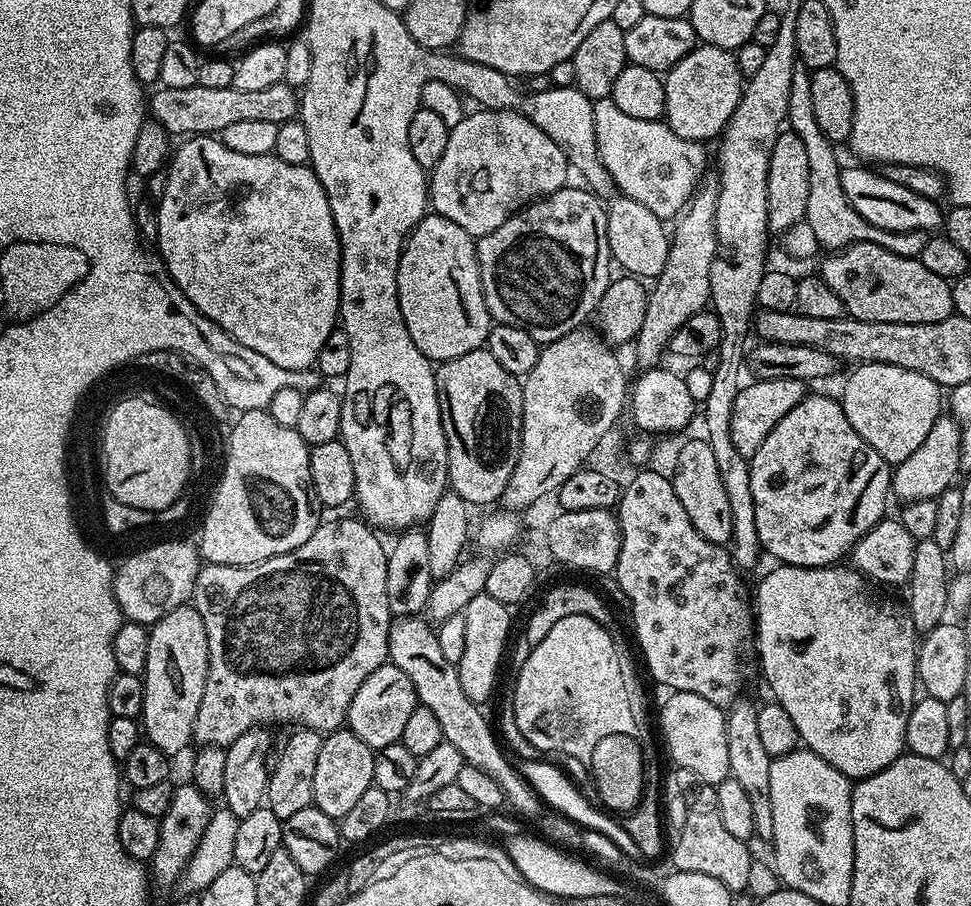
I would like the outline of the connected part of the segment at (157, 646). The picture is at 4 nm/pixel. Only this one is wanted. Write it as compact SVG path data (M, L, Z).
M191 603L170 610L157 624L151 625L146 646L142 710L138 717L142 736L147 743L158 746L170 758L193 743L194 718L202 706L208 673L208 639L206 622Z

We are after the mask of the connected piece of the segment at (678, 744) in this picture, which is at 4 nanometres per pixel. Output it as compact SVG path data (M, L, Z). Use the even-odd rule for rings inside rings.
M672 692L669 697L660 708L660 732L664 735L664 744L668 747L668 756L673 760L673 765L693 772L697 781L713 786L729 779L725 709L689 692Z

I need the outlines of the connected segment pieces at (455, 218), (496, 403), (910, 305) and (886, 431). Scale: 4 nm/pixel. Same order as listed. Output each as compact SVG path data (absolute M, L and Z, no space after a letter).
M491 110L469 111L458 126L448 133L446 151L430 172L430 208L435 215L450 218L454 226L462 226L466 234L479 238L498 230L506 218L531 204L541 196L557 192L569 183L570 165L562 150L550 142L534 122L519 112L494 112Z
M485 346L470 350L470 354L443 361L436 368L436 389L442 414L442 430L446 434L448 447L448 488L460 495L469 506L492 504L495 500L497 503L510 482L510 474L514 474L520 453L524 393L521 381L511 376Z
M858 242L825 256L818 275L842 298L845 313L856 320L925 324L953 315L951 283L926 270L915 256L894 254L874 242Z
M862 364L851 369L844 384L842 403L850 426L889 466L906 462L930 434L930 426L942 415L941 385L935 384L926 374L906 370L889 364Z

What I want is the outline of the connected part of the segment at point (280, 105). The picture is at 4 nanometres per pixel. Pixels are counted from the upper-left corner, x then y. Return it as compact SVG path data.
M283 82L269 86L266 90L238 90L223 88L210 90L210 86L194 84L185 89L161 87L160 92L151 93L150 116L173 137L191 138L201 134L218 134L233 122L261 121L284 124L297 119L300 110L300 96L297 89Z

